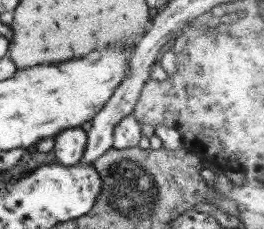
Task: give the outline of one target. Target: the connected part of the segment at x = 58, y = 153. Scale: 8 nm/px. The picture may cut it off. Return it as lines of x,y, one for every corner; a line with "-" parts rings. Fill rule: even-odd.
79,127
59,131
54,137
53,151
58,164
71,166
78,164
86,143
86,132

